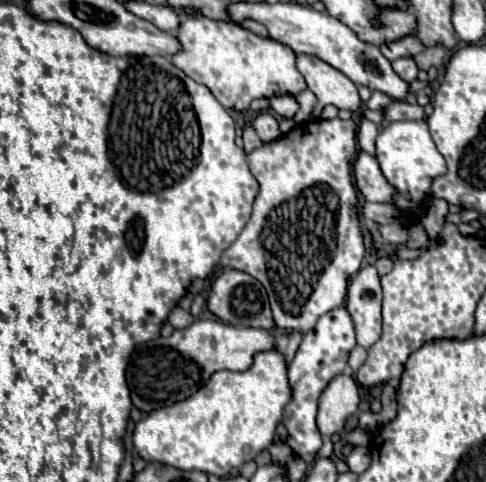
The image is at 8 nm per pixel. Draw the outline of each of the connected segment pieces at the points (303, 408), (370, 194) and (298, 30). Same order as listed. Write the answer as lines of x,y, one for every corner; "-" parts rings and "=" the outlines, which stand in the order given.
337,307
329,313
325,313
307,335
303,335
303,341
289,365
289,383
293,389
293,399
285,407
283,413
283,425
287,429
287,445
293,449
295,455
299,455
307,465
315,463
317,451
321,449
321,433
315,423
315,415
319,409
319,397
323,389
329,385
333,377
343,373
347,369
347,359
351,349
355,347
355,329
353,321
345,307
=
361,151
355,161
355,181
359,191
367,201
373,203
393,203
393,185
385,179
379,169
379,163
373,155
=
239,1
239,3
227,3
227,15
229,15
229,21
237,25
241,25
245,19
253,19
265,25
271,39
291,47
295,53
307,53
307,55
315,55
323,59
325,63
329,63
331,67
347,75
355,85
365,85
371,91
383,91
391,95
393,99
405,99
409,93
407,83
391,69
389,59
379,51
377,45
361,41
357,33
349,29
345,23
341,23
339,19
327,13
319,13
311,9
309,5
281,3
281,1
273,5
265,1
263,3

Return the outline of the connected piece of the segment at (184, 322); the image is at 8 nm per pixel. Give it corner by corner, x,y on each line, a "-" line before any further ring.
175,307
171,313
169,313
169,323
175,327
175,329
181,329
181,327
189,327
193,323
193,317
189,311
183,311
181,307

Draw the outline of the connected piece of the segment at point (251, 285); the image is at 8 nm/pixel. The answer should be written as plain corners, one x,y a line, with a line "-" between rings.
227,269
215,279
209,299
207,299
207,307
213,315
217,315
223,323
229,323
229,325
257,327
257,329
271,329
275,325
271,317
267,291
249,273
243,273
237,269

